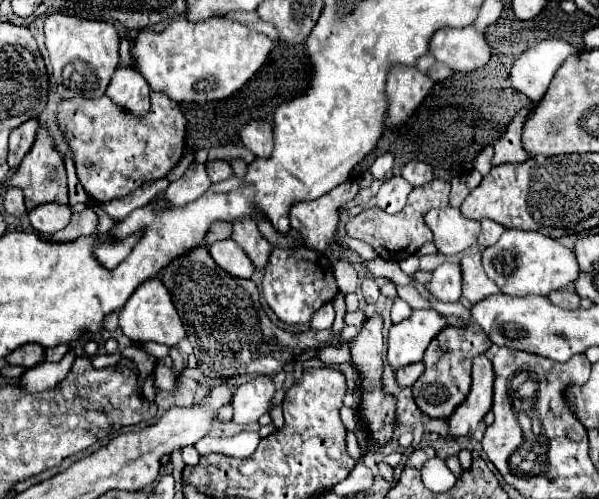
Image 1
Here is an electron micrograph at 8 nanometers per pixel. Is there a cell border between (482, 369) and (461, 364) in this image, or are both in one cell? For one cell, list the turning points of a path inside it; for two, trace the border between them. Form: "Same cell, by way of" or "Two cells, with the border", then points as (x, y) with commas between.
Two cells, with the border (447, 420), (470, 394), (473, 360), (477, 356), (485, 354)

